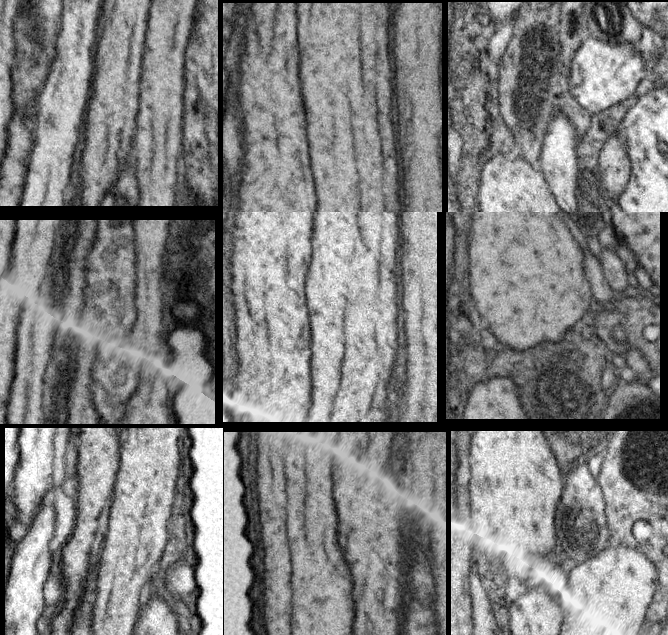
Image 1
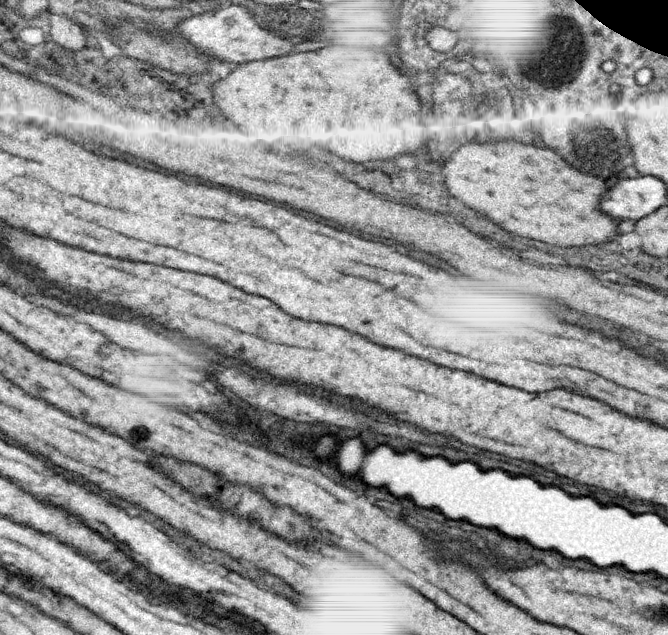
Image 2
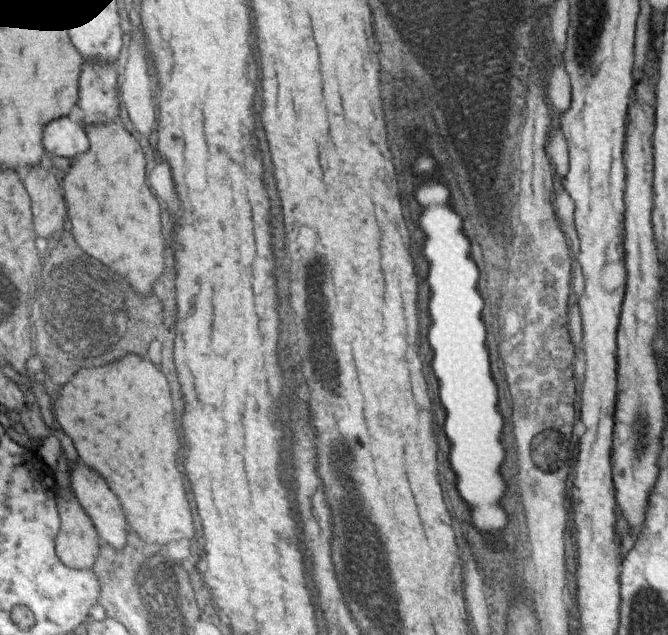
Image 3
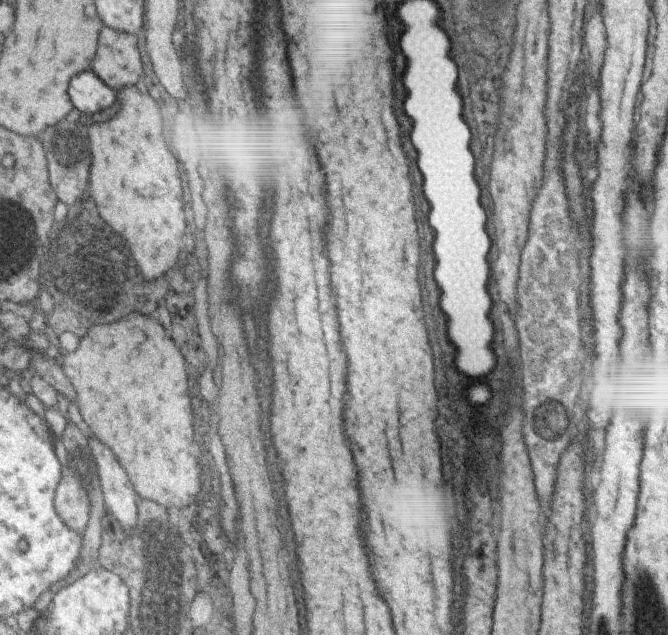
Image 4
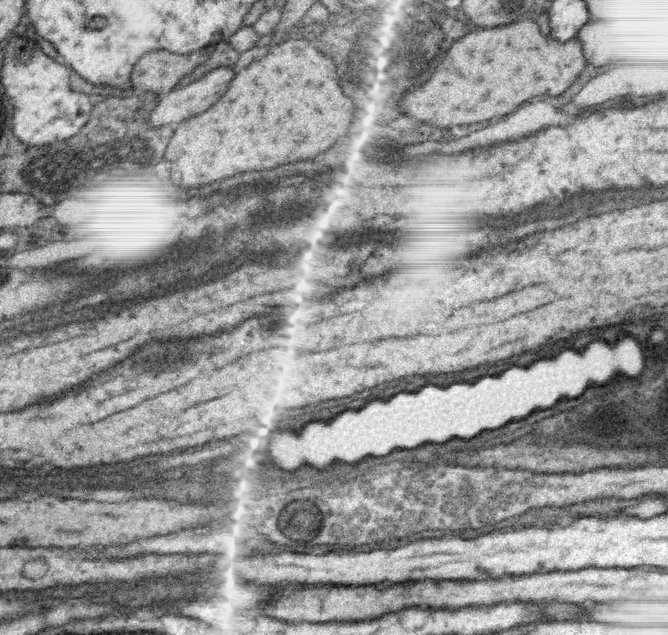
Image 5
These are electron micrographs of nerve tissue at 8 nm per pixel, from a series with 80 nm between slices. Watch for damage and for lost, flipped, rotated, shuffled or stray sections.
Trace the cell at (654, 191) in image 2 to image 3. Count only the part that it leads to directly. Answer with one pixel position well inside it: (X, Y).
(64, 139)

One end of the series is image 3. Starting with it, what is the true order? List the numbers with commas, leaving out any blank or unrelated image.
3, 5, 4, 1, 2

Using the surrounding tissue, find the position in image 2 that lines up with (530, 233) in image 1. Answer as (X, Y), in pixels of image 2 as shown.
(313, 88)

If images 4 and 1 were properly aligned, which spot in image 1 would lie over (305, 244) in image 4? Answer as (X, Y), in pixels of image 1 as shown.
(339, 406)

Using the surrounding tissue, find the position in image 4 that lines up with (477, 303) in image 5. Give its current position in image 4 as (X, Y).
(360, 217)

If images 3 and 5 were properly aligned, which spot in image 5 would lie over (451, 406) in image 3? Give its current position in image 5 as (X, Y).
(333, 422)

